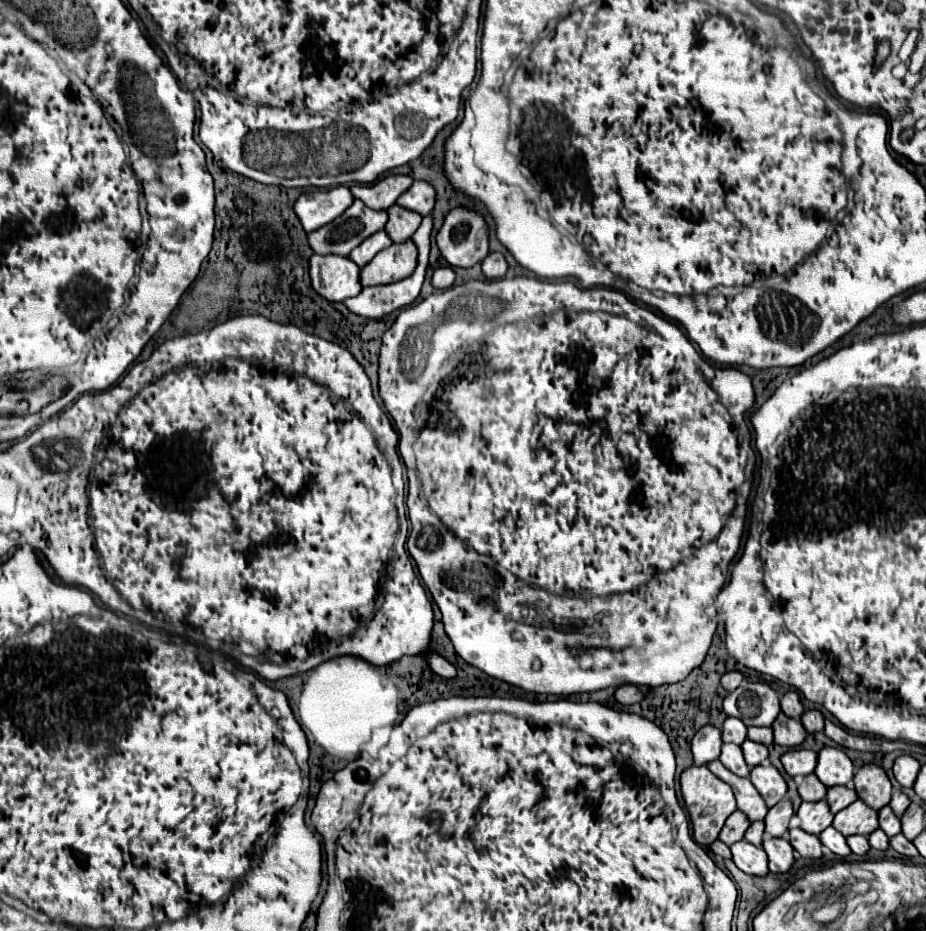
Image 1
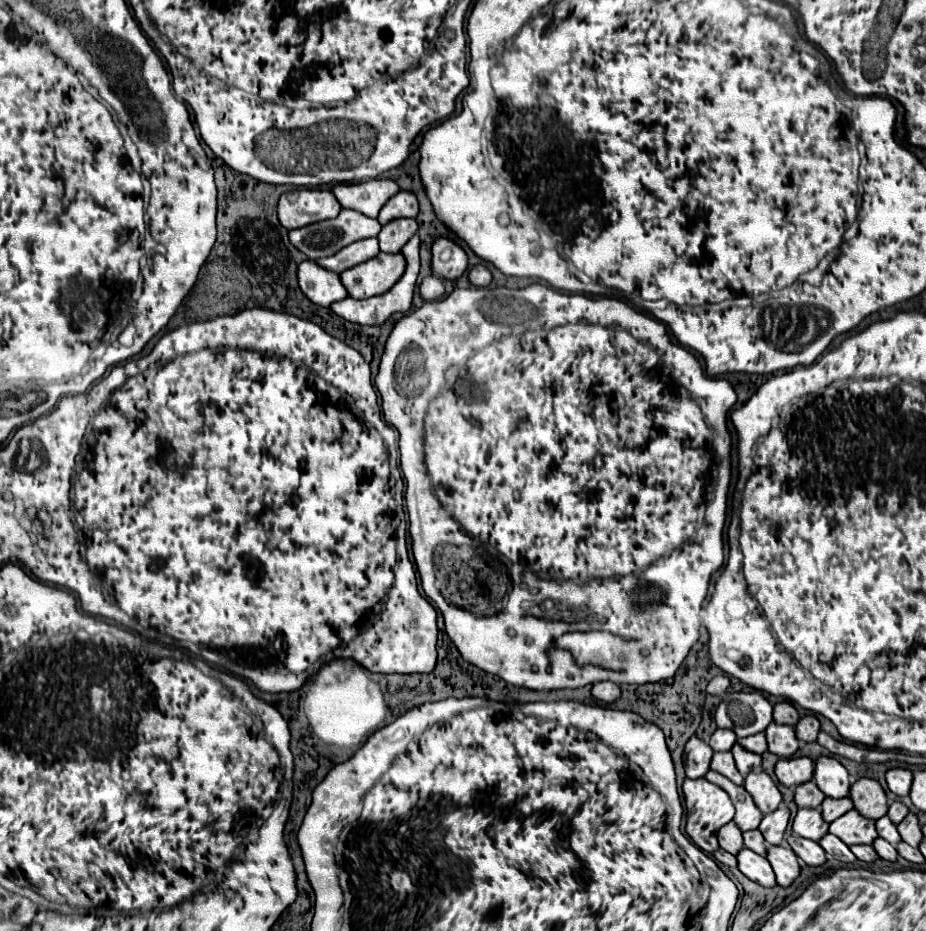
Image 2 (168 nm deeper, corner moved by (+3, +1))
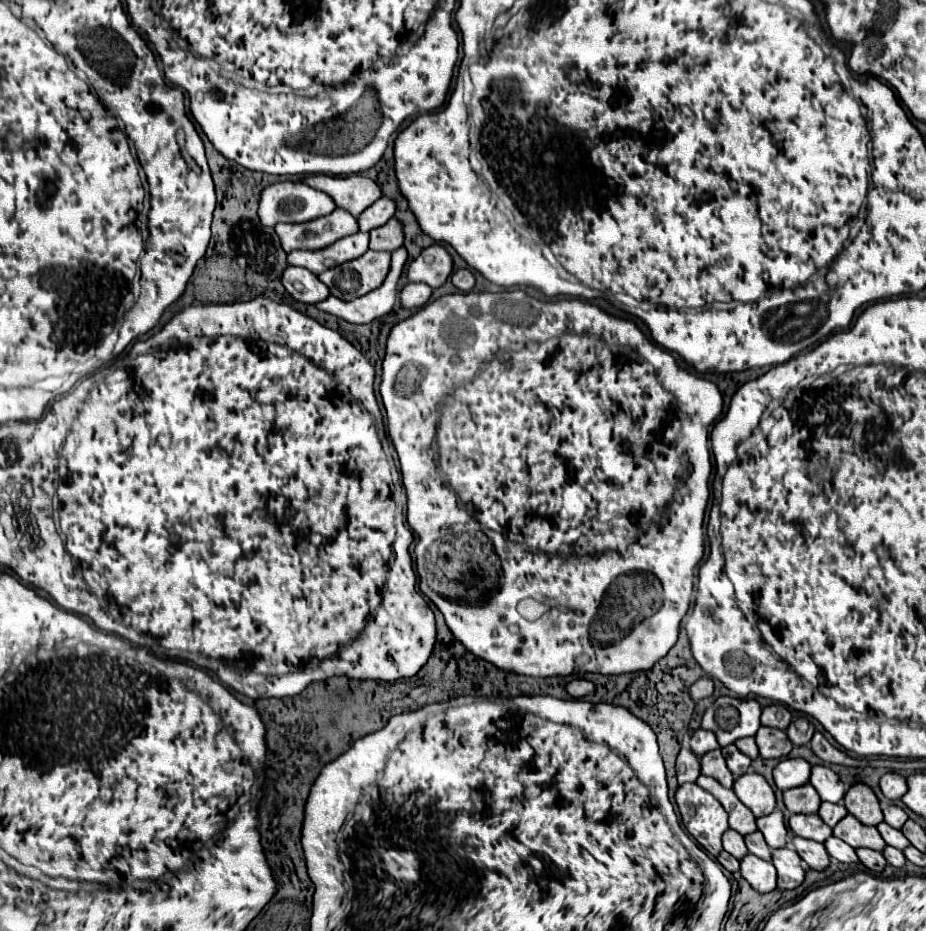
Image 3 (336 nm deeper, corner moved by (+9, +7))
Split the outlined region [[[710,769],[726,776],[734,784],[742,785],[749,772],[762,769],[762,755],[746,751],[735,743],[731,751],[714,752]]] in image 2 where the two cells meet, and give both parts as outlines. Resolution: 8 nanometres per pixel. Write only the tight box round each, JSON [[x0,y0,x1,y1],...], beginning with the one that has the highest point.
[[731,743,762,777],[710,751,744,785]]

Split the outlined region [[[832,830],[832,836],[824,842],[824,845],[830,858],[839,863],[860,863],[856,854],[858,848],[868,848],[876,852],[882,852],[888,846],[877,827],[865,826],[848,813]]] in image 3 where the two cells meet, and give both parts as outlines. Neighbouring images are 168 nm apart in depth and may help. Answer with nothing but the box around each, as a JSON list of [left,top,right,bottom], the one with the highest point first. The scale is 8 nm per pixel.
[[832,813,888,852],[824,836,860,864]]

